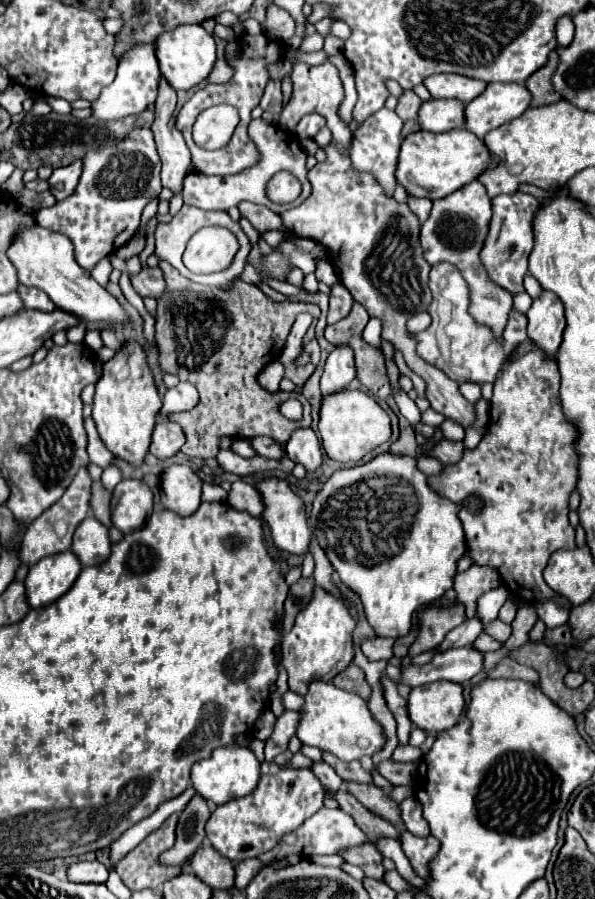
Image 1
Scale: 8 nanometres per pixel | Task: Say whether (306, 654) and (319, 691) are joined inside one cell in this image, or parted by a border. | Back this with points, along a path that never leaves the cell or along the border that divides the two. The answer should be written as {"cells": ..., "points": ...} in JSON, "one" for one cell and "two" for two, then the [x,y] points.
{"cells":"two","points":[[304,697],[305,693],[308,693],[309,685],[313,681],[332,682]]}

